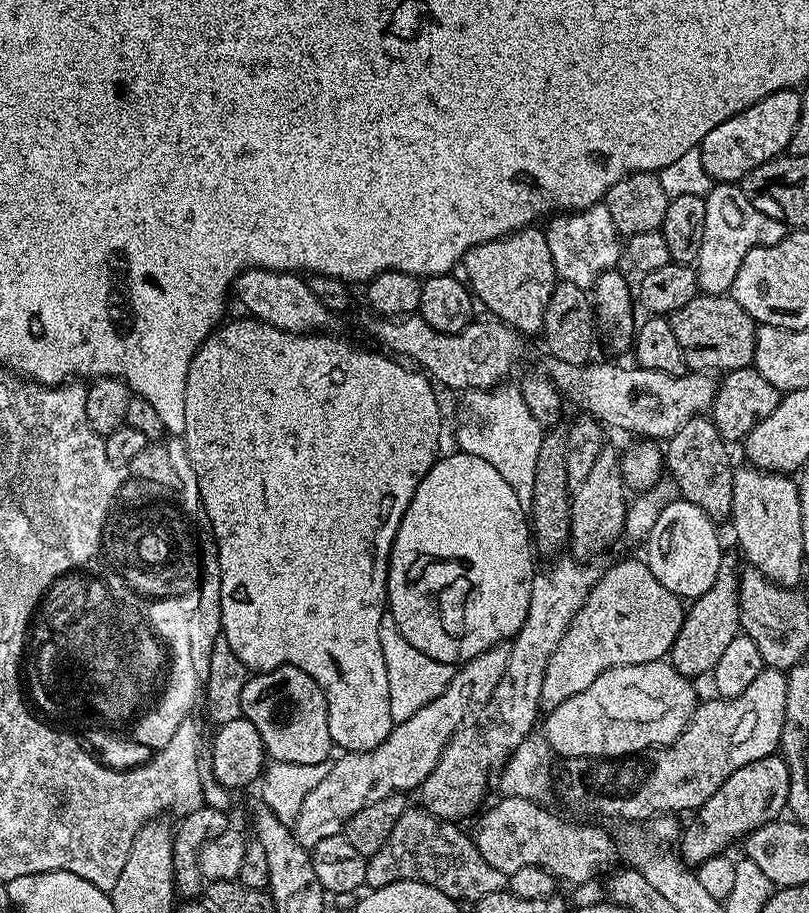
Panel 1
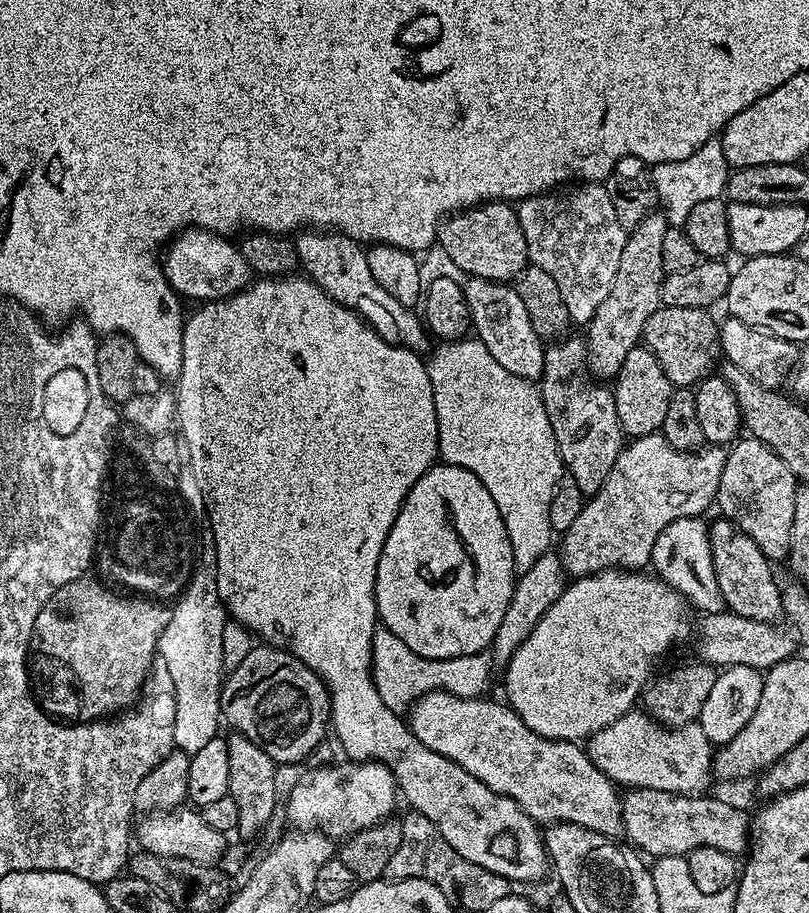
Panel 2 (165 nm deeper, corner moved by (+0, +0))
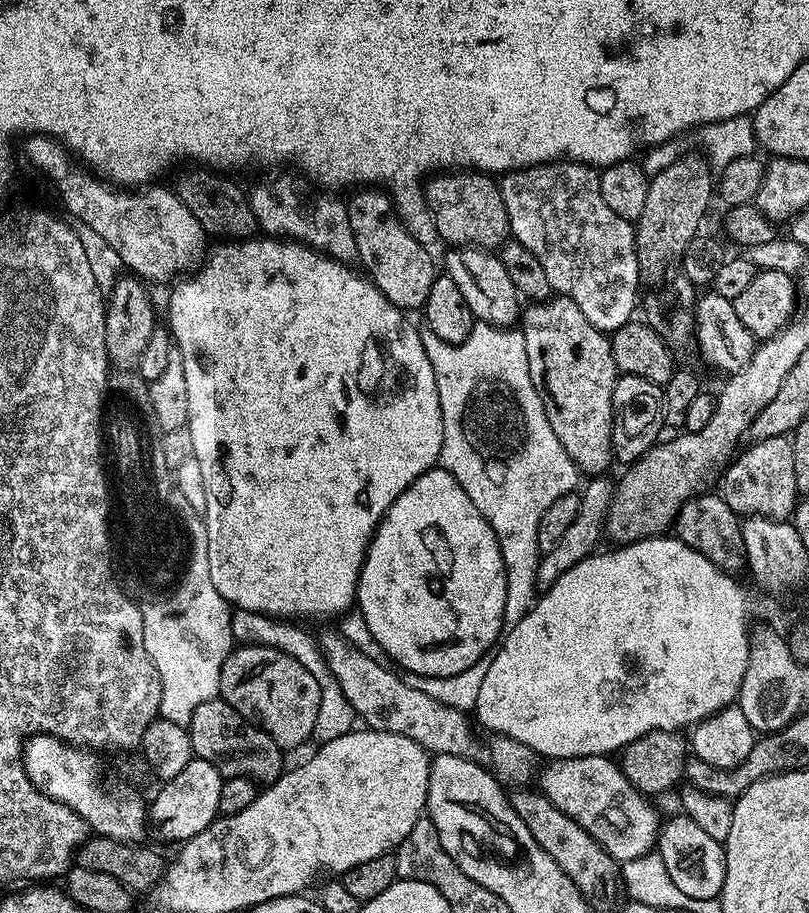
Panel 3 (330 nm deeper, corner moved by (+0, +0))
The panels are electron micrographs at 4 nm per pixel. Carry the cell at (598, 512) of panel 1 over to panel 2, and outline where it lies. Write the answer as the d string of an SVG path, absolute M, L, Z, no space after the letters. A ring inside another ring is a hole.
M564 338L545 347L545 368L538 387L560 448L560 459L566 465L567 473L578 482L578 490L591 498L606 482L620 449L626 443L626 437L620 430L613 389L584 384L585 341L572 339Z

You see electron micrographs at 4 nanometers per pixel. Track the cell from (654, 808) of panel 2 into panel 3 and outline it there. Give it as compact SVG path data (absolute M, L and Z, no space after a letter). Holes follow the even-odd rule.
M611 755L607 756L575 756L565 760L557 760L549 763L541 778L539 787L554 807L568 815L582 828L590 838L594 839L615 859L617 862L633 860L646 855L657 847L662 819L656 813L656 808L651 804L645 793L639 792L626 778L623 767L616 764Z

